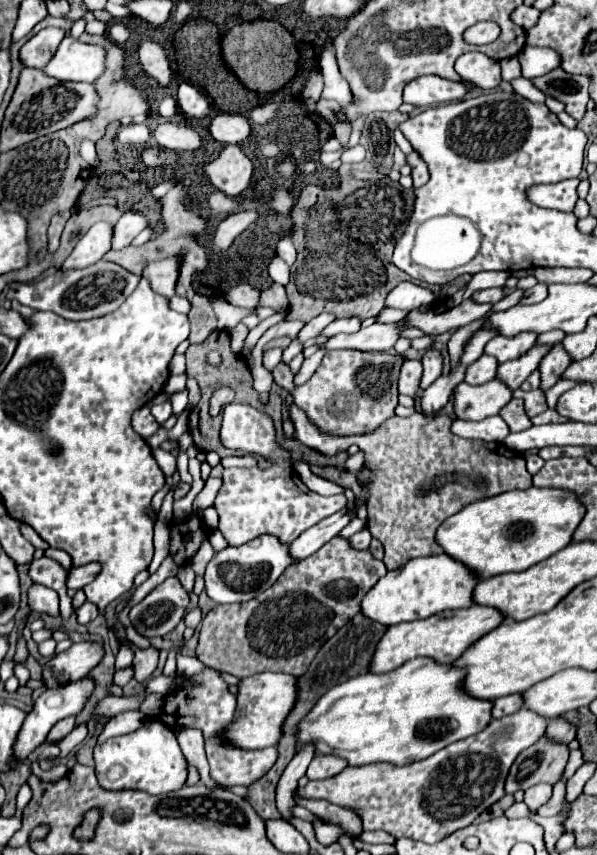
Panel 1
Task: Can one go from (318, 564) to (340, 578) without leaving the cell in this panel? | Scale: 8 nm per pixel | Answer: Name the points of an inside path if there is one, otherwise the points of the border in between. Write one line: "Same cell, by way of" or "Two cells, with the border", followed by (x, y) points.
Same cell, by way of (336, 566)

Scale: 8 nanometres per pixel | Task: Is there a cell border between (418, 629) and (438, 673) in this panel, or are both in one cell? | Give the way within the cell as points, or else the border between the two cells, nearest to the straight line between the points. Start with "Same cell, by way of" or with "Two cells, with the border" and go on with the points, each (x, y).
Two cells, with the border (370, 671), (376, 673), (392, 672), (395, 668), (405, 664), (405, 662), (418, 657), (429, 657), (435, 659), (439, 664), (454, 665)

